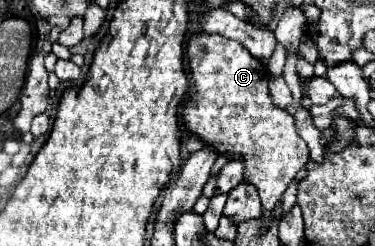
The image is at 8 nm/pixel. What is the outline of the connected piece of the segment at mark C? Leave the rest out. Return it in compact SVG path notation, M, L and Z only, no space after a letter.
M205 31L195 33L187 43L187 59L189 59L191 79L193 79L193 91L189 99L185 101L185 107L181 113L183 125L193 135L197 135L205 145L211 145L219 155L229 153L231 159L243 159L245 163L243 181L251 183L257 189L263 211L265 213L273 211L273 207L277 205L277 201L281 199L289 183L295 179L297 171L305 167L309 149L307 149L307 143L297 135L293 117L271 101L269 87L267 87L271 73L241 43L231 41L217 33L205 33Z

